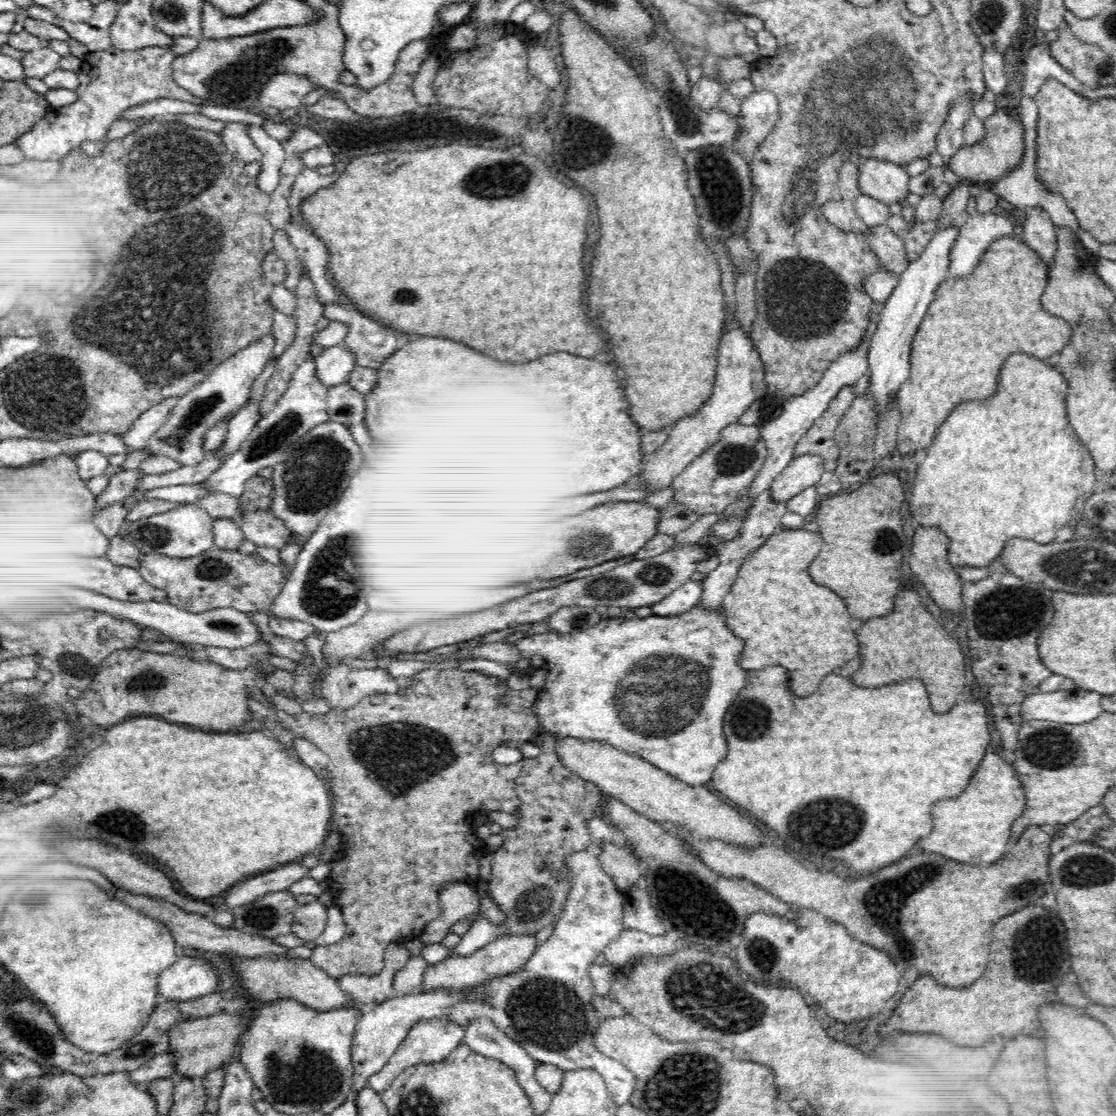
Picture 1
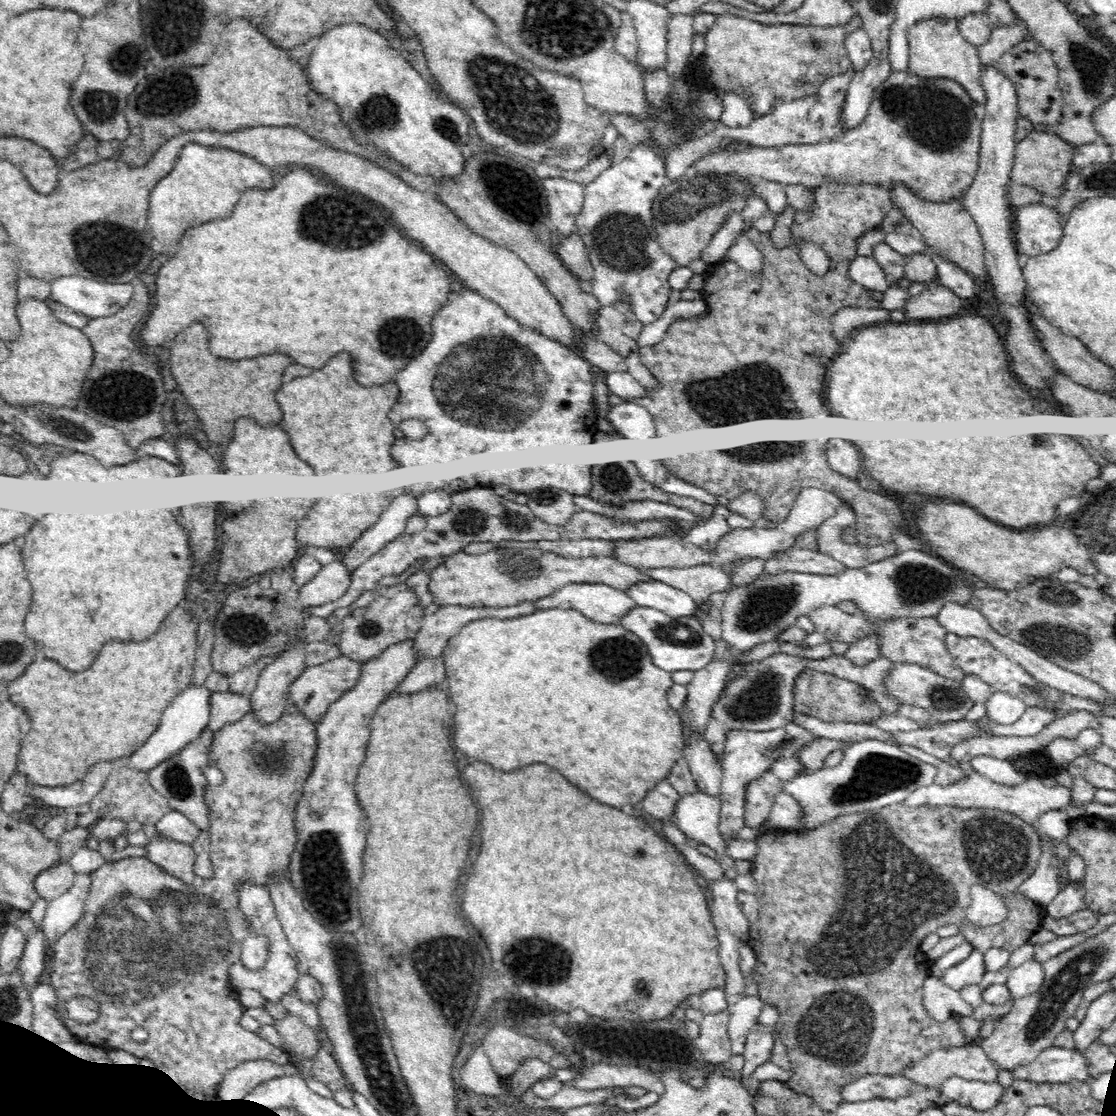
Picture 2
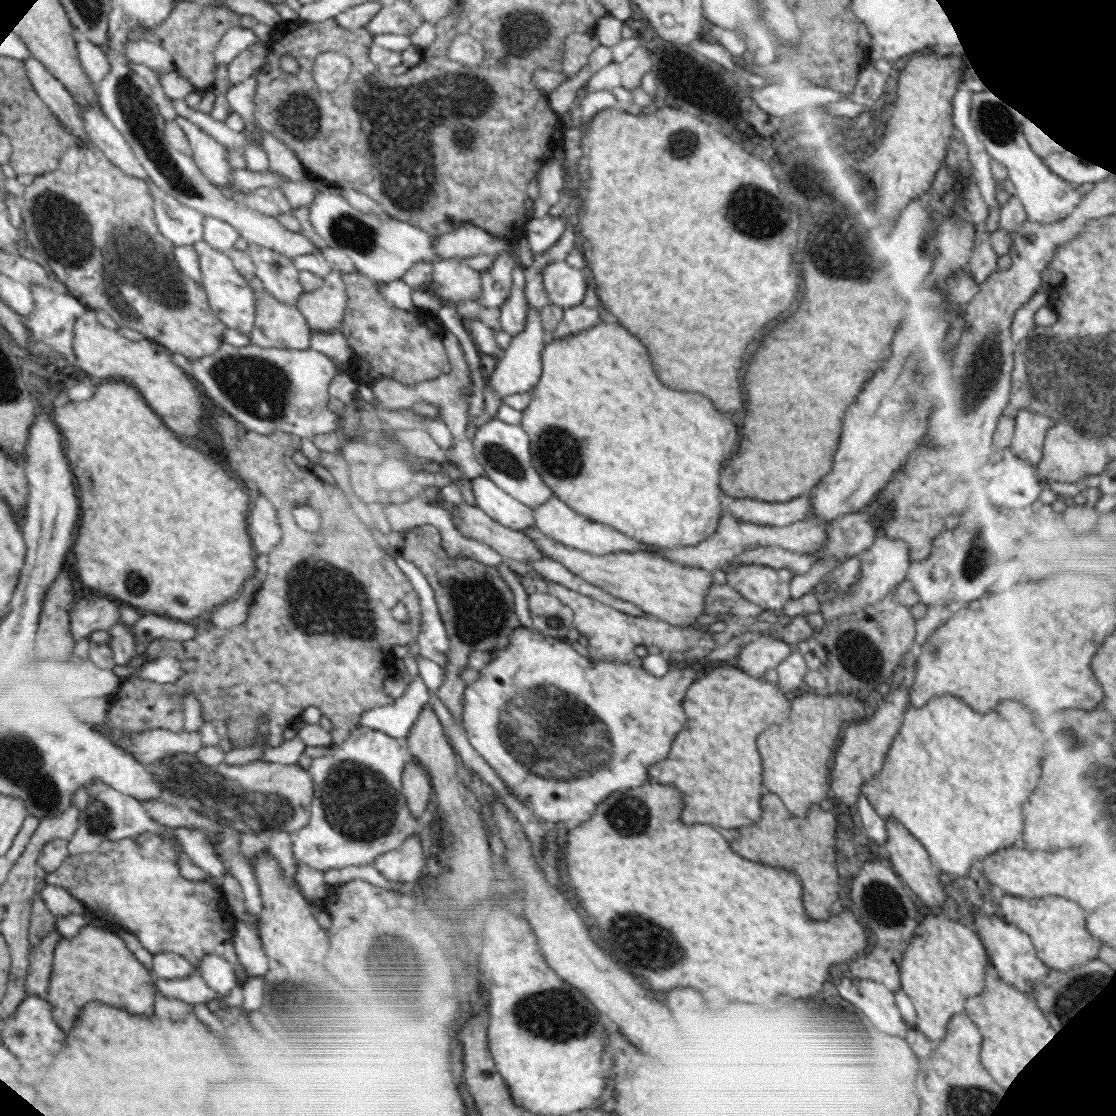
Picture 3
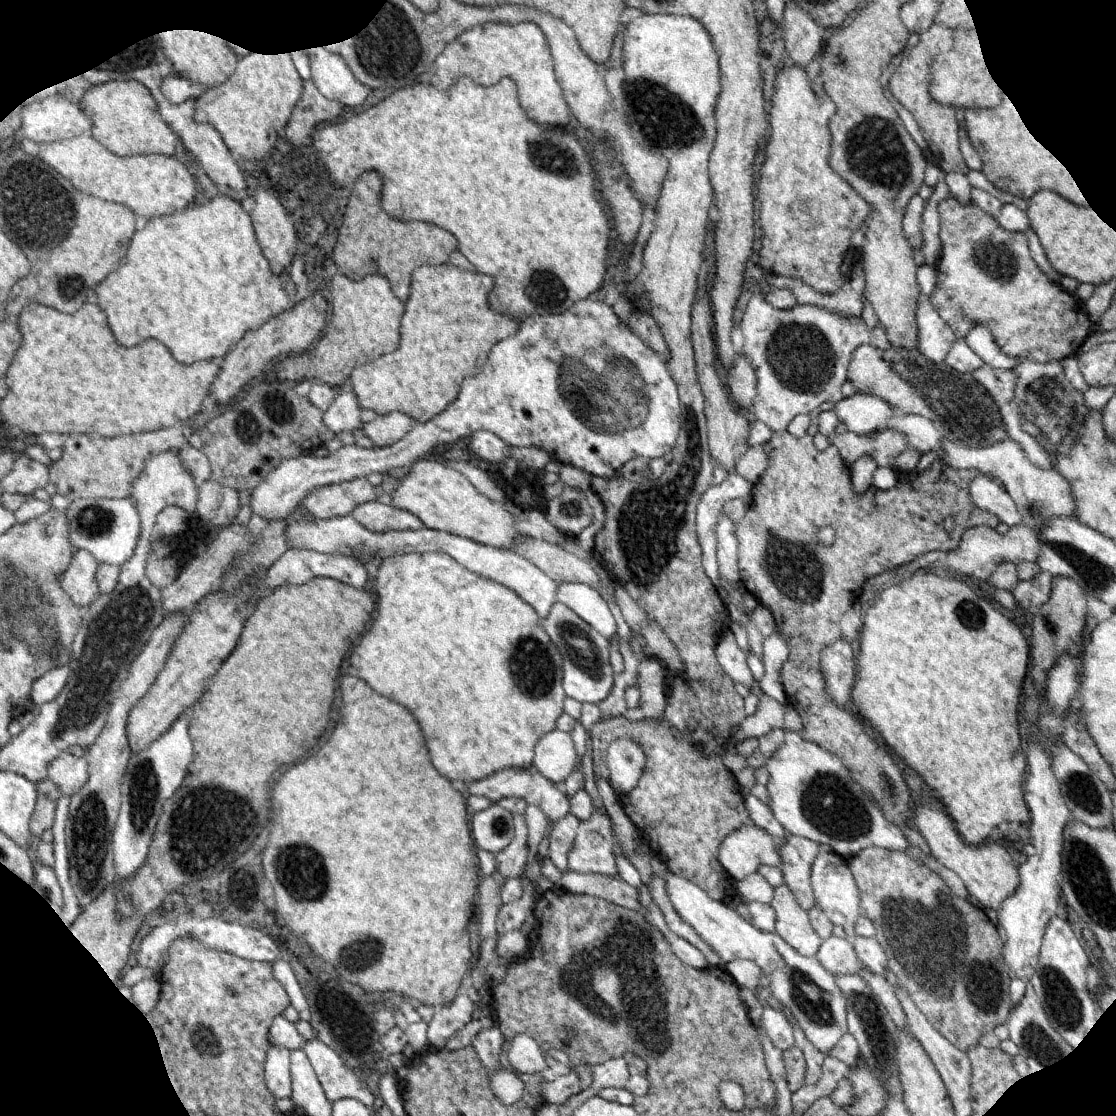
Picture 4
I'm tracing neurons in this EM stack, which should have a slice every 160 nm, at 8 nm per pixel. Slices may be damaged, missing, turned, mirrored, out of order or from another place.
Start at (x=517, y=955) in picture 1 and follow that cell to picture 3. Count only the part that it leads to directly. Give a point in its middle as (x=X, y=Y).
(x=35, y=749)

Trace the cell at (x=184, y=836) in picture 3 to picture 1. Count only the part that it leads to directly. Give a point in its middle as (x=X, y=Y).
(x=483, y=1037)

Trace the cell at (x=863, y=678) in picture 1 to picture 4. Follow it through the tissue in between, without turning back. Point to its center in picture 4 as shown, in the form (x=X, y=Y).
(x=367, y=231)

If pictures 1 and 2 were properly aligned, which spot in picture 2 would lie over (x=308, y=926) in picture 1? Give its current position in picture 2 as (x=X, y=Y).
(x=886, y=253)

